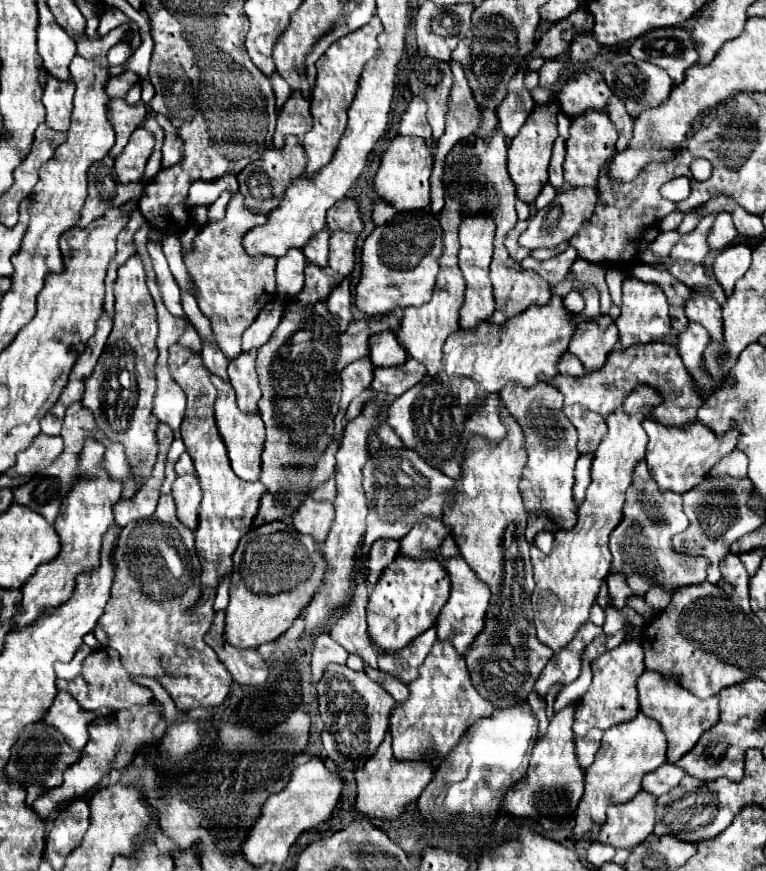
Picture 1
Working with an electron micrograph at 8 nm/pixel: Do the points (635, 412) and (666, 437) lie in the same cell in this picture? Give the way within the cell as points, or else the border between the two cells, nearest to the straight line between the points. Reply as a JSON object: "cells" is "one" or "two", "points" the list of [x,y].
{"cells":"two","points":[[645,461],[646,446],[648,445],[649,438],[646,434],[646,431],[644,430],[644,427],[642,426],[642,422],[645,419],[647,419]]}

